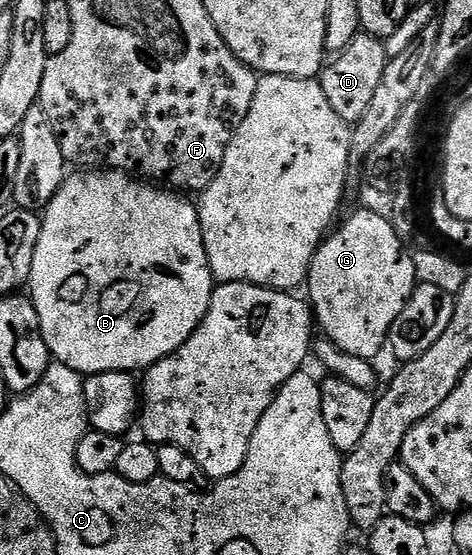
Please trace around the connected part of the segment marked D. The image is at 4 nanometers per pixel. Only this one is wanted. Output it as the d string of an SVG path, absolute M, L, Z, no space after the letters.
M359 34L347 45L347 49L336 52L321 69L319 82L323 89L323 97L335 109L338 117L343 117L347 124L354 124L363 117L378 86L383 82L383 69L387 69L390 57L385 51L384 42L374 35Z

